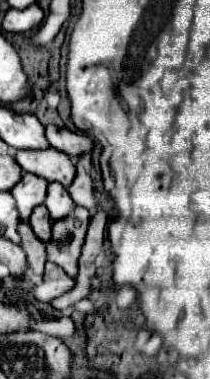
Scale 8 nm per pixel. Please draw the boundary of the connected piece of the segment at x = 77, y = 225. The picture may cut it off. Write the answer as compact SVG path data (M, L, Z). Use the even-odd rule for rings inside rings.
M75 206L71 216L53 224L53 238L47 244L47 260L65 268L69 276L77 276L77 268L79 268L77 260L85 244L89 220L91 220L89 210Z

